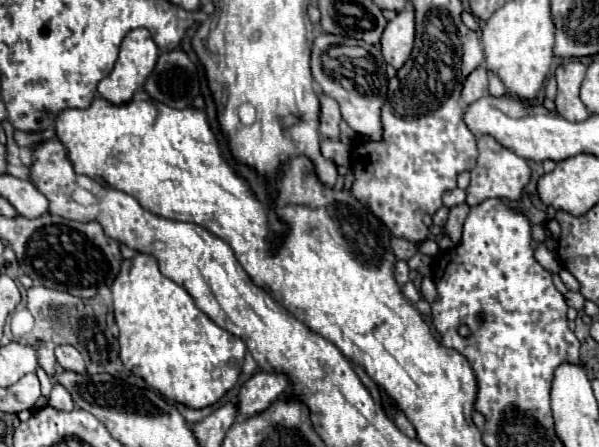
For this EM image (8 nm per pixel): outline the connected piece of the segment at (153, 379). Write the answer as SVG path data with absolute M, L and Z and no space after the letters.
M137 252L135 258L123 260L123 262L121 262L121 270L119 270L119 274L117 274L117 280L115 280L113 286L111 286L111 292L113 292L113 308L115 308L113 312L115 312L115 322L117 322L117 326L119 326L119 346L121 346L119 356L121 356L123 364L125 364L133 374L141 376L151 388L159 390L165 398L175 400L175 402L181 402L181 404L185 404L185 406L189 406L189 408L205 408L205 406L215 404L227 390L231 390L231 388L235 386L235 382L237 382L237 378L239 378L239 374L241 374L241 366L243 366L243 358L245 358L245 350L247 350L247 348L245 348L245 342L243 342L241 338L229 334L227 330L219 328L207 314L203 314L203 312L195 306L193 298L187 294L185 288L181 288L181 286L175 284L173 280L165 278L165 276L159 272L159 268L157 268L155 256Z

